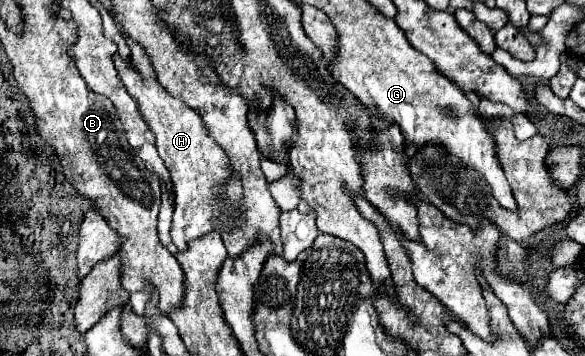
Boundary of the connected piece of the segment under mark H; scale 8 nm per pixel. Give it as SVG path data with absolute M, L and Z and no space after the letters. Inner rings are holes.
M127 39L127 45L131 49L133 65L129 65L119 55L115 55L115 67L129 95L137 101L143 119L149 123L155 135L157 151L171 173L171 181L175 189L175 213L173 213L171 237L177 249L183 251L187 249L189 241L203 237L213 229L221 231L221 221L225 219L225 215L229 211L235 211L243 201L243 185L237 177L231 175L227 167L225 151L219 145L215 145L215 141L209 137L209 131L205 129L199 113L187 107L181 99L169 95L157 83L155 71L151 69L147 55L139 45L135 45L135 41ZM219 195L225 195L227 203L221 203L217 199Z

